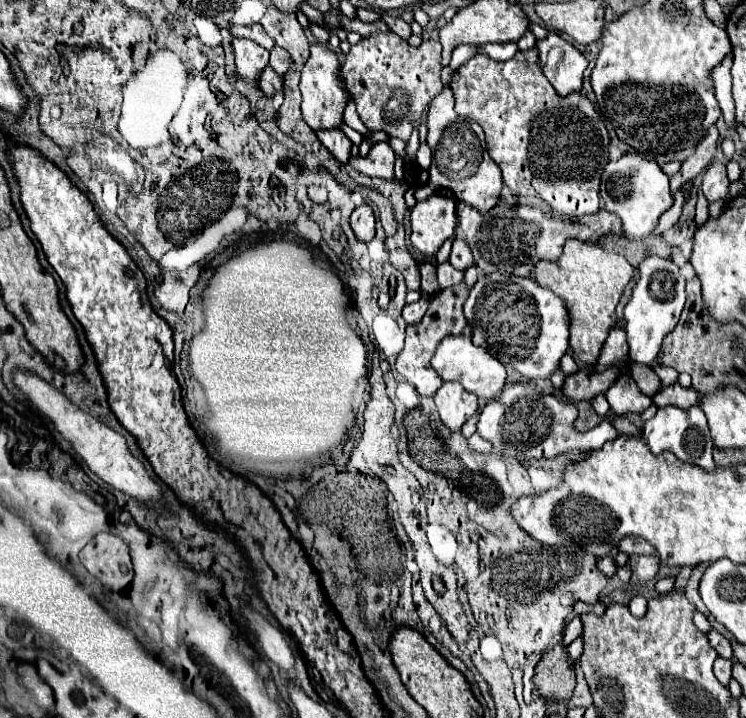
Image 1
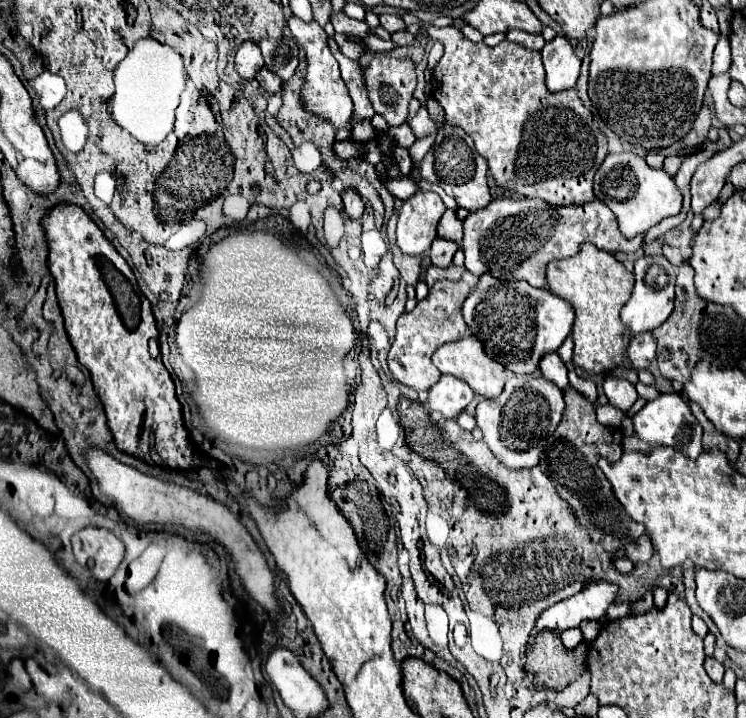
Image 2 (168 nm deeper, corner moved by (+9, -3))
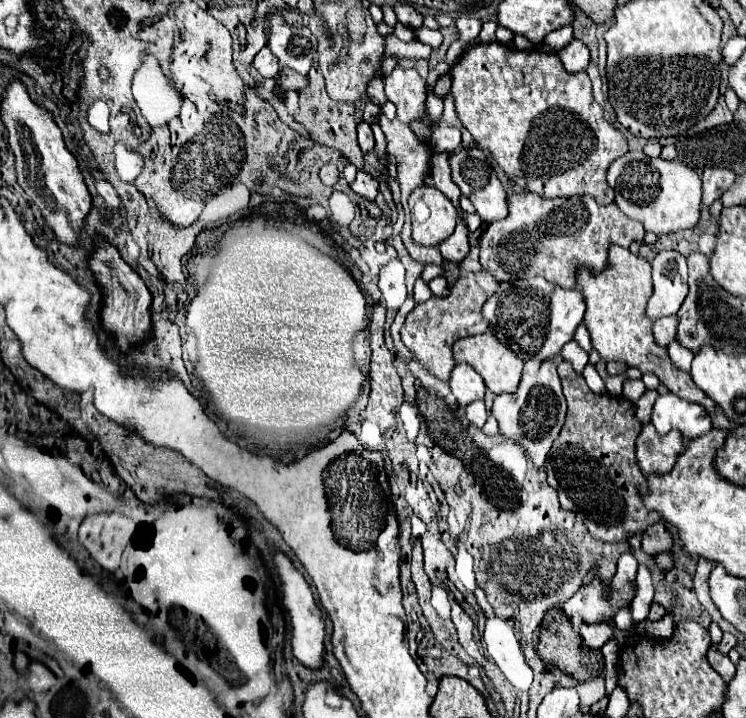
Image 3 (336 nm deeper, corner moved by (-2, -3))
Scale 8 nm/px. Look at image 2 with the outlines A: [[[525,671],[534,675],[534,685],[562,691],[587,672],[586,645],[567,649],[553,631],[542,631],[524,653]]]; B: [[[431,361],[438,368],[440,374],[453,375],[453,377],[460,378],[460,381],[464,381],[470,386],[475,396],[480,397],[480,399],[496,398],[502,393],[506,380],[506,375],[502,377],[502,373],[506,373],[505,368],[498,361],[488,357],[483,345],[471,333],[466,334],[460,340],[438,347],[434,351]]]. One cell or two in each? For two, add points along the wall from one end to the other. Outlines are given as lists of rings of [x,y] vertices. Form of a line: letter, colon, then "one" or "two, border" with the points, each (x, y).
A: one
B: one

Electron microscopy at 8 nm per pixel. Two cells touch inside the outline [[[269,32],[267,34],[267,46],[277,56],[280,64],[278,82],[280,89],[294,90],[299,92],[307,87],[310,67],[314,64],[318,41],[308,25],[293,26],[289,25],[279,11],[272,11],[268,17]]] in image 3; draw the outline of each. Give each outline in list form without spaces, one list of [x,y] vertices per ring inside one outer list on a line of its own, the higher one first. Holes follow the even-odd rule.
[[[279,11],[268,17],[267,46],[277,56],[280,68],[291,68],[307,76],[314,64],[318,41],[308,25],[289,25]]]
[[[284,67],[280,68],[278,82],[282,90],[294,90],[299,92],[303,90],[304,87],[307,87],[308,78],[305,75],[296,73],[294,69]]]

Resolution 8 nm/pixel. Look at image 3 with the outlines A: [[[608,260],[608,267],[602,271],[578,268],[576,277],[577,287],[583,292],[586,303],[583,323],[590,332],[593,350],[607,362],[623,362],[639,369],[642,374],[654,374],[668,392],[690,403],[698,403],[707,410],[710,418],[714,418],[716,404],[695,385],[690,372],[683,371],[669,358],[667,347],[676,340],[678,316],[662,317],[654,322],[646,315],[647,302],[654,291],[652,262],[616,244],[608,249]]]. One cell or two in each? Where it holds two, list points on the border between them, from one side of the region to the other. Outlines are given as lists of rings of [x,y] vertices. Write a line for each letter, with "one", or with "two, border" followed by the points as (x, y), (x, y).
A: two, border (654, 322), (651, 326), (654, 340), (666, 347)

